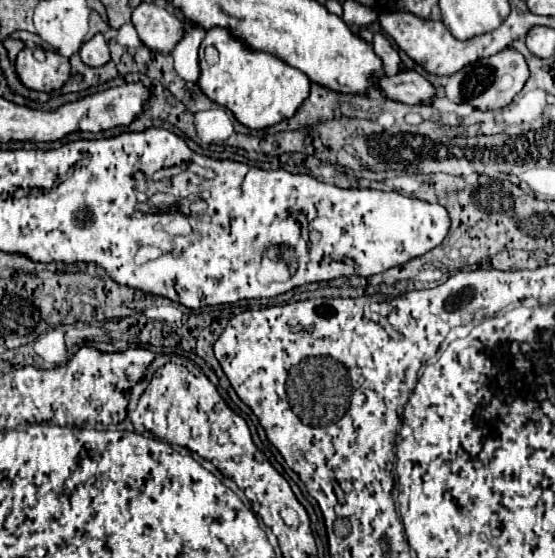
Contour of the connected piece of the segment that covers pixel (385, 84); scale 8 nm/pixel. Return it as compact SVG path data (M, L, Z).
M405 70L397 76L381 76L377 88L383 98L405 104L427 104L435 96L435 88L417 72Z

